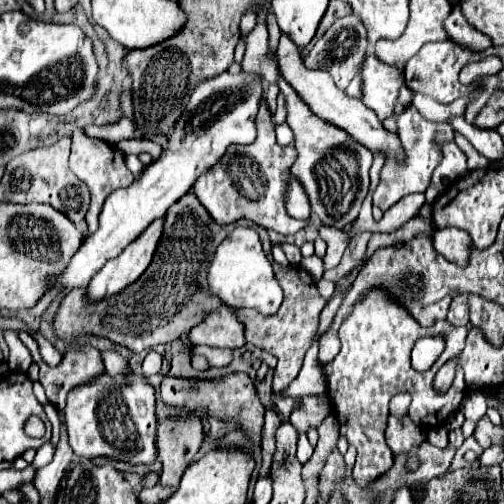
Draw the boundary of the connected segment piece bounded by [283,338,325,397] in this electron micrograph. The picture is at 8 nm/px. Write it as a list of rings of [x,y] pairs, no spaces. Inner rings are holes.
[[[317,338],[313,342],[313,346],[307,350],[305,354],[305,362],[303,368],[299,372],[299,376],[287,386],[287,390],[283,390],[284,397],[307,396],[307,394],[325,394],[325,382],[323,382],[323,374],[317,368]]]

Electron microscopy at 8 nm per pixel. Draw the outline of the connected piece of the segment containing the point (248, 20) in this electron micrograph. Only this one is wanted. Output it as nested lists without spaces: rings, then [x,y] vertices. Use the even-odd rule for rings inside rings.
[[[248,10],[242,17],[240,22],[240,31],[242,35],[250,33],[256,25],[255,10]]]

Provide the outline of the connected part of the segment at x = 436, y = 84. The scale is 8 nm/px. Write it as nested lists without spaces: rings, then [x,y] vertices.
[[[443,40],[443,42],[433,42],[433,44],[425,44],[417,56],[413,56],[407,66],[405,66],[405,84],[407,88],[413,92],[413,94],[425,94],[425,96],[431,96],[435,98],[437,102],[453,102],[457,96],[461,96],[461,92],[465,94],[467,92],[467,86],[459,82],[459,70],[467,64],[467,62],[475,62],[475,60],[481,60],[489,54],[495,54],[499,56],[501,48],[497,46],[489,46],[487,50],[481,50],[481,52],[475,52],[475,50],[467,50],[463,46],[459,46],[457,42],[453,40]]]

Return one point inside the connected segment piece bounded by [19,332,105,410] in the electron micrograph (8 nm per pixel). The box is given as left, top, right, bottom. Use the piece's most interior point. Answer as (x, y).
(81, 364)

